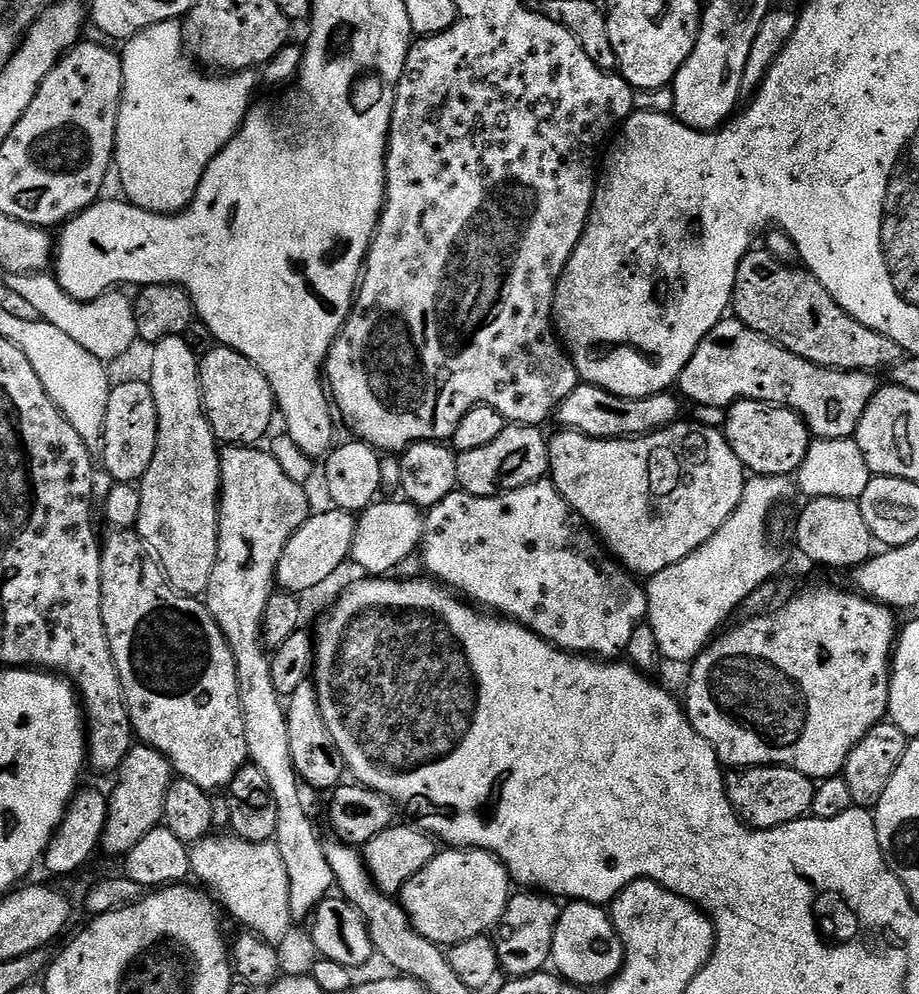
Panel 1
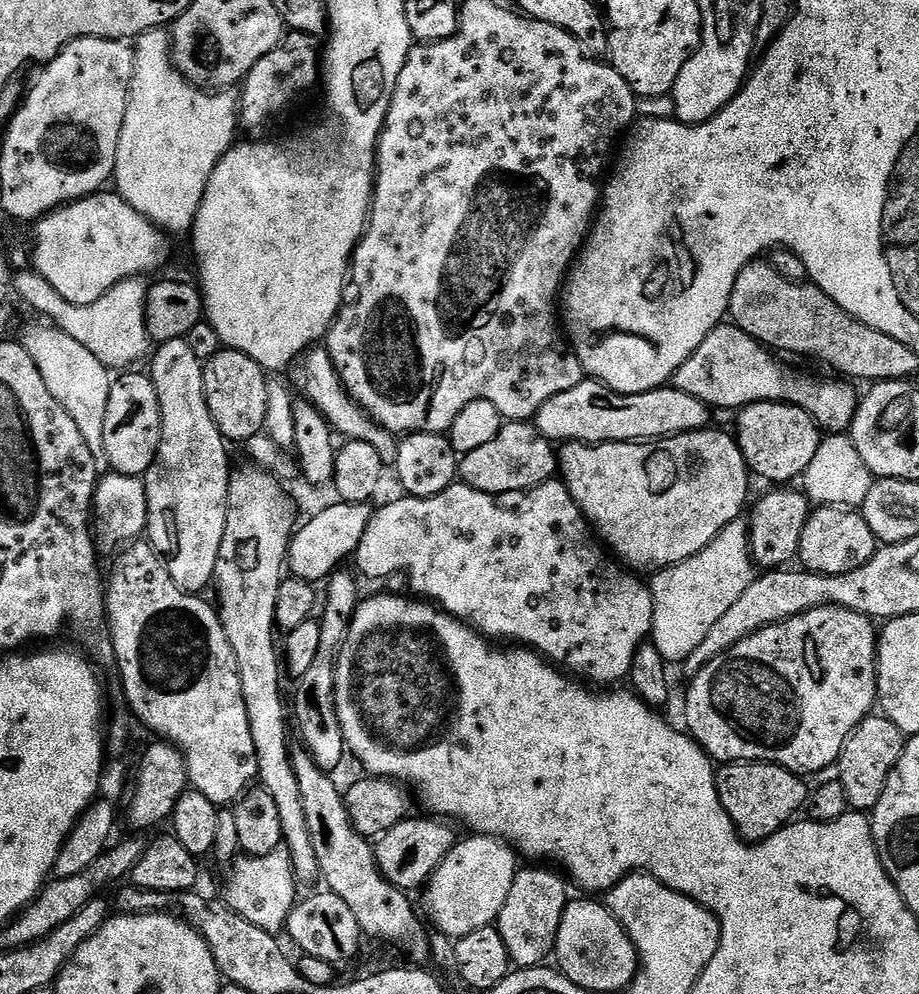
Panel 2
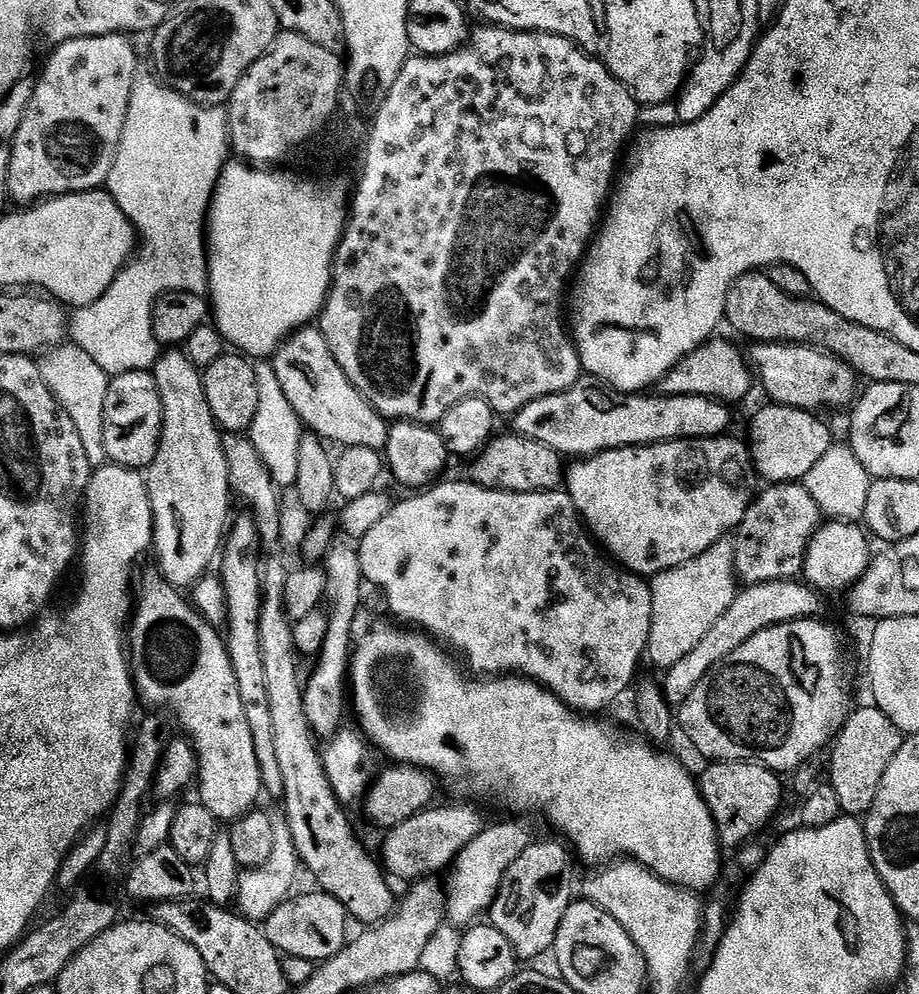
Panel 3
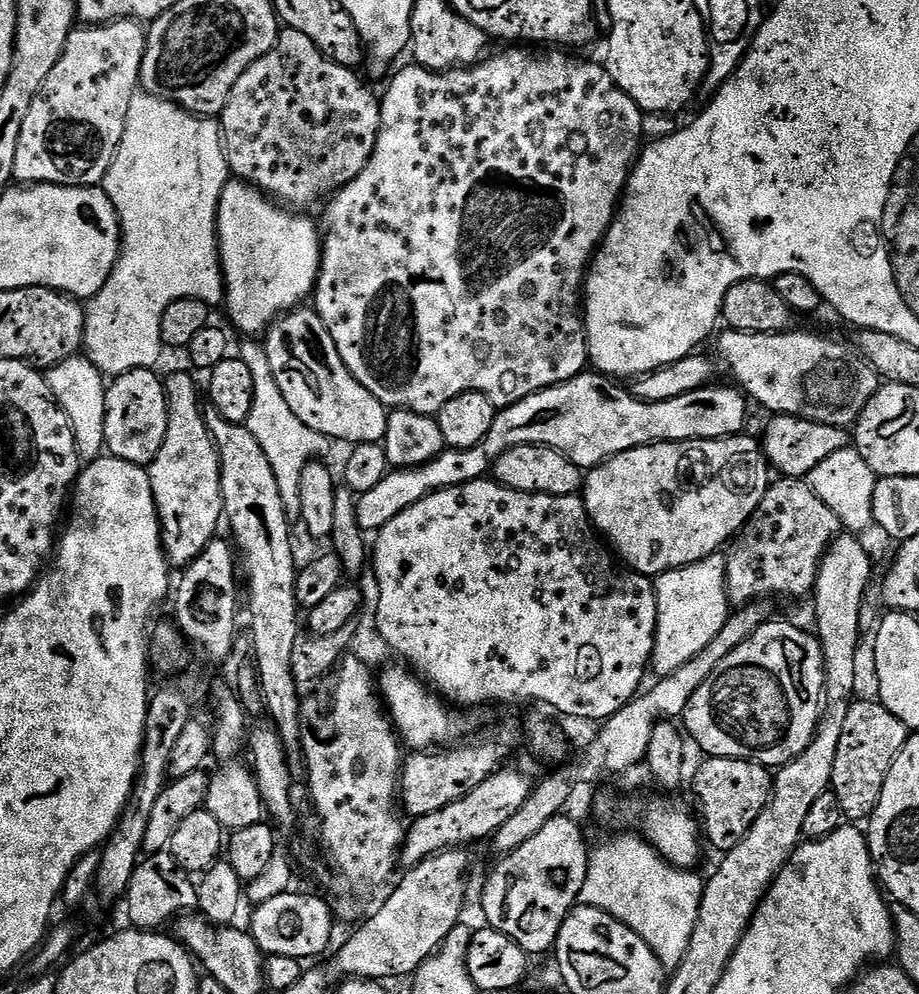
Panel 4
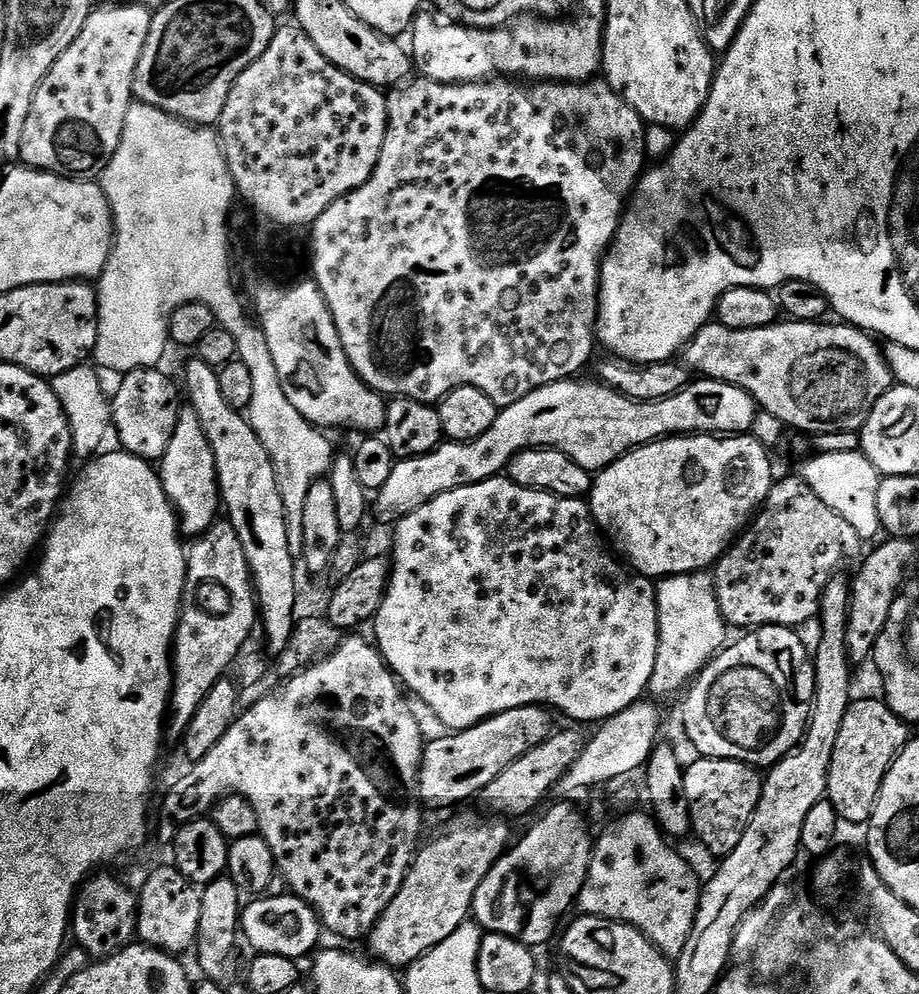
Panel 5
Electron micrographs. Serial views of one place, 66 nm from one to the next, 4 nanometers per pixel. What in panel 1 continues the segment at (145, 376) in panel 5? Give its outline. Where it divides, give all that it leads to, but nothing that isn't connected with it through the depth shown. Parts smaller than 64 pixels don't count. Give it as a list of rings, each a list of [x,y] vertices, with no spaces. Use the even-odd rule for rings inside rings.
[[[127,382],[111,389],[103,436],[103,471],[116,484],[135,485],[150,470],[158,446],[158,406],[154,406],[152,387]]]

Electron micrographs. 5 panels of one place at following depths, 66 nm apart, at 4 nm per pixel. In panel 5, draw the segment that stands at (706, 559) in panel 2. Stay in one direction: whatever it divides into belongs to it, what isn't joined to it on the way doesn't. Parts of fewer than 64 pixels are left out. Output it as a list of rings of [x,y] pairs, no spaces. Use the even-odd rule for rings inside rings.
[[[707,571],[663,577],[656,584],[656,605],[660,641],[648,692],[653,697],[672,696],[675,692],[683,693],[691,685],[709,660],[725,647],[730,632],[718,606],[716,581]]]

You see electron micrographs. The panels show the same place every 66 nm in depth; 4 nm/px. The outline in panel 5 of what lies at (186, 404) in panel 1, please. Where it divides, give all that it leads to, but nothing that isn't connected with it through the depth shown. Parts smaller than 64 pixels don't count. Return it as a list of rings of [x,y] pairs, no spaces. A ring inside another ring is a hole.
[[[190,406],[181,407],[174,438],[170,438],[170,446],[166,446],[166,454],[159,461],[158,475],[164,493],[176,509],[176,518],[185,537],[199,538],[207,528],[217,523],[216,511],[221,511],[222,501],[220,483],[216,477],[214,450],[202,430],[202,422],[198,422],[198,414]]]

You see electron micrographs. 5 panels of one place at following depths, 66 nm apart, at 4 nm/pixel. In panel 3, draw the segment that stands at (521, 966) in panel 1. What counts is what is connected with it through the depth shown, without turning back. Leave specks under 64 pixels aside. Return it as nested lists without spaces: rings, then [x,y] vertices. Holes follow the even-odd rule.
[[[559,839],[539,840],[529,844],[514,866],[506,870],[500,893],[490,909],[490,923],[510,938],[510,946],[514,946],[521,961],[544,956],[547,952],[549,955],[555,949],[562,914],[566,914],[574,899],[572,883],[576,880],[577,865],[569,845]]]

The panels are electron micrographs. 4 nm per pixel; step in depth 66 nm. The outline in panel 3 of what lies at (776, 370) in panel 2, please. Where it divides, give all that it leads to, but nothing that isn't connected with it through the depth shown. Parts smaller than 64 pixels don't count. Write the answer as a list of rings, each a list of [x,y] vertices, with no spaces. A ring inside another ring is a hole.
[[[713,338],[696,348],[682,362],[670,369],[658,388],[666,396],[708,396],[711,400],[733,402],[754,388],[754,372],[749,361],[728,340]]]

